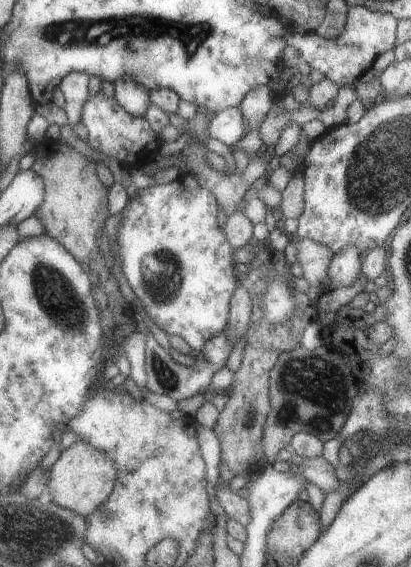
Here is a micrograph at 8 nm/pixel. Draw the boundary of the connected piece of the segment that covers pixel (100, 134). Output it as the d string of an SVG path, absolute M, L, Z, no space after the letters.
M100 91L95 96L90 96L83 111L83 125L88 131L88 144L100 153L104 153L118 160L127 170L144 168L156 159L161 158L160 149L164 142L159 138L157 131L144 117L130 115L117 98L106 95Z

